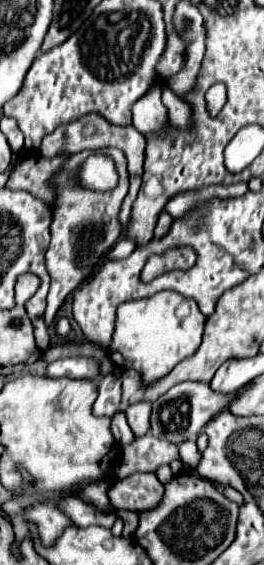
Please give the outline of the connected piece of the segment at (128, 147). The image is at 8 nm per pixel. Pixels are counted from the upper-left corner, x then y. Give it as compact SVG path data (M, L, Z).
M89 113L83 119L75 119L71 123L67 123L67 127L57 127L51 134L46 135L41 141L41 153L51 157L57 155L59 151L69 151L69 153L79 153L83 149L103 149L103 147L117 147L125 153L127 157L127 169L129 169L129 193L123 199L121 211L119 211L119 223L127 223L129 221L129 211L131 211L131 203L135 201L135 195L139 191L141 185L141 173L143 173L143 151L145 151L145 137L133 127L121 127L121 125L113 125L107 123L107 119L103 119L99 113Z

